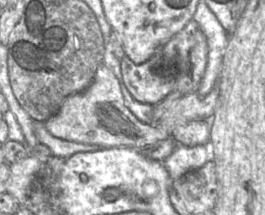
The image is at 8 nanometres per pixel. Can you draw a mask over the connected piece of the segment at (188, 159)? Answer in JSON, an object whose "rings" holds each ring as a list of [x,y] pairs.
{"rings":[[[209,142],[206,145],[191,147],[177,144],[163,164],[170,178],[175,180],[191,170],[200,168],[210,160],[213,160],[213,148]]]}

